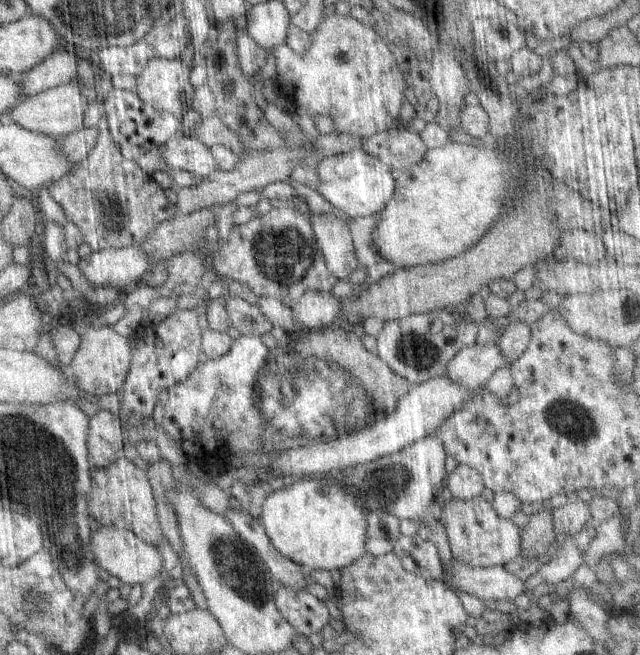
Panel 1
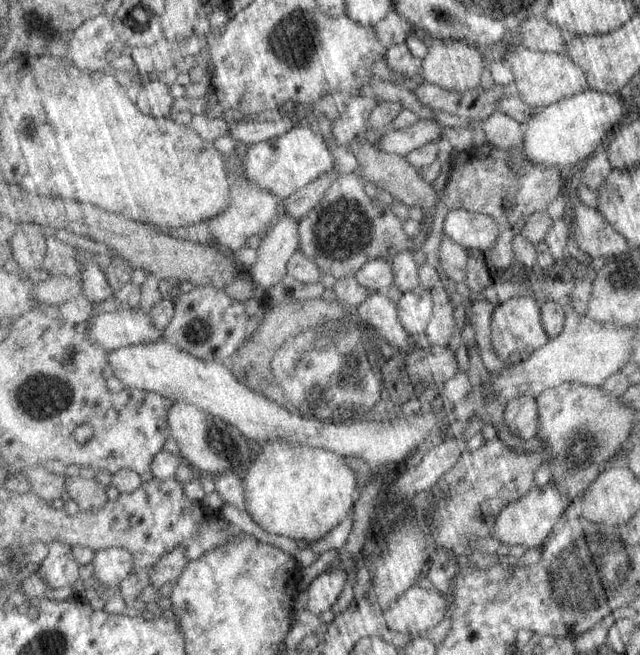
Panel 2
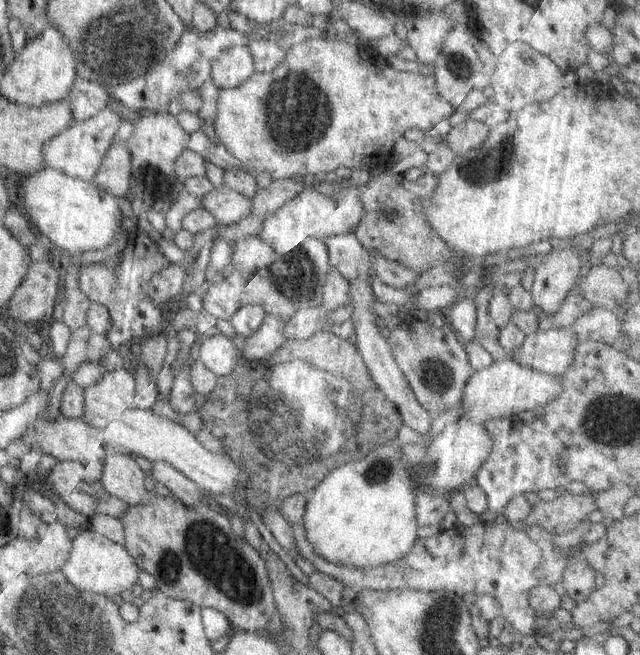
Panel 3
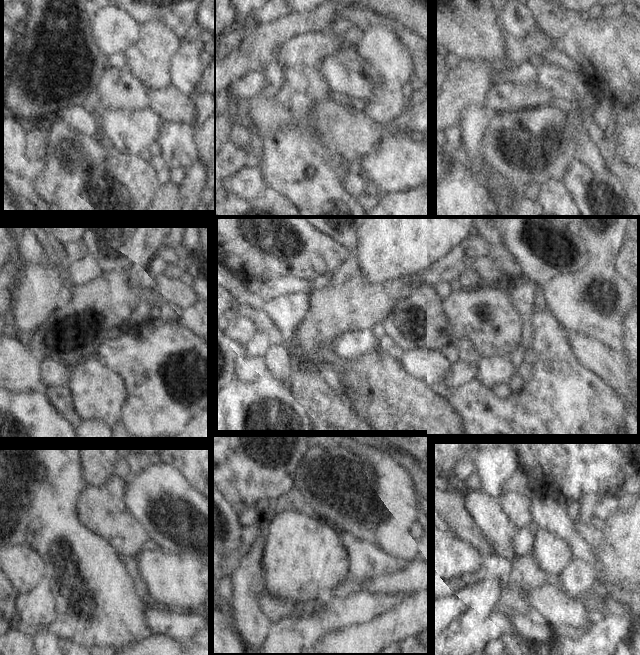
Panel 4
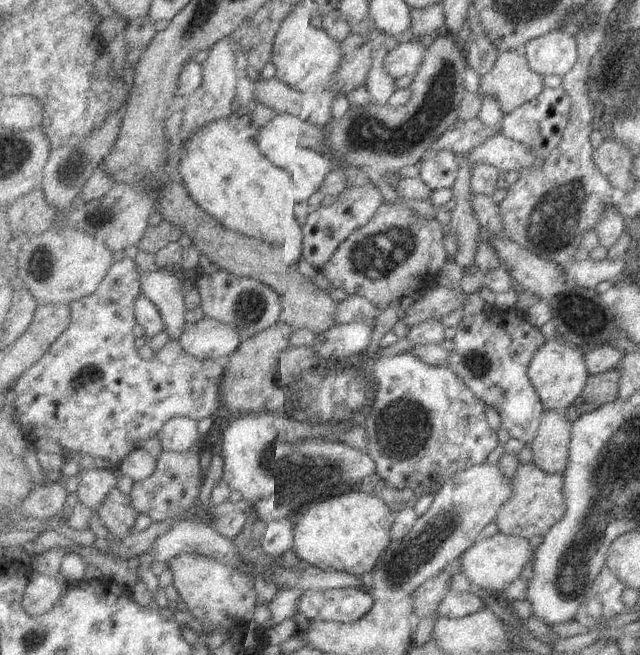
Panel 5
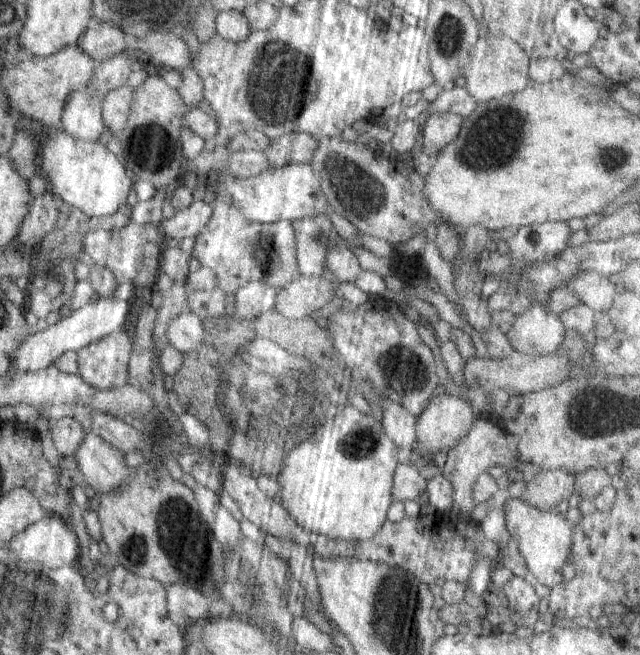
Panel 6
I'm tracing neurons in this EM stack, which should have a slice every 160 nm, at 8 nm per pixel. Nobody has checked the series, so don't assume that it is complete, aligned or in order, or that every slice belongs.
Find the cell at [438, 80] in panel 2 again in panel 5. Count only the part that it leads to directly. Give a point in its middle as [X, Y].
[512, 82]

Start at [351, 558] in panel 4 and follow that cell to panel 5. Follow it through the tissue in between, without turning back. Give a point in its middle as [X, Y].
[276, 539]

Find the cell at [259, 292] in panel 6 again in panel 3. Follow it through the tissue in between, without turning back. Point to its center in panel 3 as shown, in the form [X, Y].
[260, 344]

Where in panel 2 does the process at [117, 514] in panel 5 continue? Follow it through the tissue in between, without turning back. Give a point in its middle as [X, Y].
[90, 495]

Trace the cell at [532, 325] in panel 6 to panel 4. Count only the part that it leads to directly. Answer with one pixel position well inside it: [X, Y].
[427, 368]

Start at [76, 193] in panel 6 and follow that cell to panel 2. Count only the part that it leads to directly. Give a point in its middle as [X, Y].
[570, 130]

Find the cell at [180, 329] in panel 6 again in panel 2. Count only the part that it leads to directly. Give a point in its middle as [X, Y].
[415, 309]

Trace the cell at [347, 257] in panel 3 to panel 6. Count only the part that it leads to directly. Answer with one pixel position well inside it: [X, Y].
[341, 261]

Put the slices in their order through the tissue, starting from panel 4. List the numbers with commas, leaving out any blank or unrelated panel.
4, 5, 1, 2, 3, 6

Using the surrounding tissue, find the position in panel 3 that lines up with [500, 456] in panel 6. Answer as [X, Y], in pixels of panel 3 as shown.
[526, 467]

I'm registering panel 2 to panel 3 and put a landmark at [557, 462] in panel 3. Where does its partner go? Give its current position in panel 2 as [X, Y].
[91, 432]

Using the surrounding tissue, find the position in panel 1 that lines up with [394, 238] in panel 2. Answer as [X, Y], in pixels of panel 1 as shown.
[224, 264]

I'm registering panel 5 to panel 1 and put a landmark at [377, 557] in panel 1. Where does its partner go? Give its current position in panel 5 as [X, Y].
[270, 549]

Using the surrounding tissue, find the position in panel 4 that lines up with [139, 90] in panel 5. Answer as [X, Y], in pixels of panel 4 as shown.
[538, 122]

